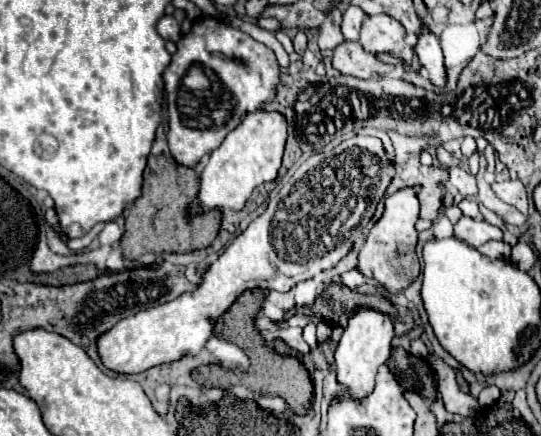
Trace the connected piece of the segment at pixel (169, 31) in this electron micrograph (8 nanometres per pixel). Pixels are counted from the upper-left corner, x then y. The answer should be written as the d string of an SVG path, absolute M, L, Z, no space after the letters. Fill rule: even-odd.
M162 16L160 18L160 22L158 22L158 34L164 40L172 40L172 42L178 42L182 38L180 24L174 20L174 16Z

